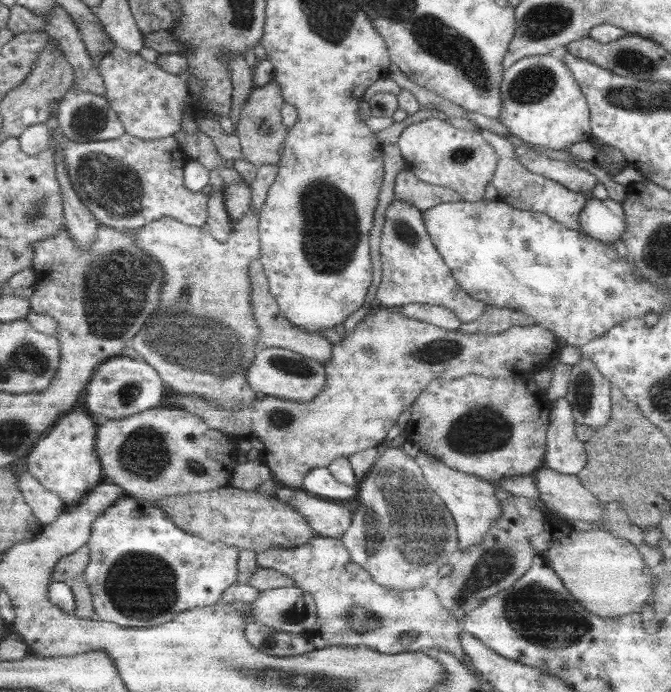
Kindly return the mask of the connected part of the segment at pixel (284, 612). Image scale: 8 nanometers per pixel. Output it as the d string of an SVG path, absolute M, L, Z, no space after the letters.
M297 587L260 591L260 596L251 604L252 612L244 617L245 621L294 635L310 633L319 619L312 596Z

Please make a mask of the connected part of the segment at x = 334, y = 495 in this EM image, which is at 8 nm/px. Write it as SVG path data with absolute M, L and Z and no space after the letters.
M313 468L308 471L303 485L300 487L306 492L325 500L352 500L358 492L358 484L348 486L338 482L326 468Z

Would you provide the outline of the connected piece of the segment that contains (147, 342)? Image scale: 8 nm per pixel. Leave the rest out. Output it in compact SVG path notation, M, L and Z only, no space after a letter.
M260 165L257 169L257 176L249 186L253 213L248 213L234 224L234 230L226 242L219 242L202 228L187 226L172 217L162 217L149 222L135 232L137 247L161 264L166 280L160 292L159 306L148 317L146 326L131 338L129 345L136 350L141 360L146 361L156 370L165 385L182 394L201 396L209 402L221 404L223 408L231 408L232 403L252 404L257 399L255 391L249 387L246 380L246 370L250 368L255 357L255 350L260 349L257 346L259 328L251 307L248 267L256 259L261 258L258 236L259 214L268 196L270 185L278 173L278 166Z

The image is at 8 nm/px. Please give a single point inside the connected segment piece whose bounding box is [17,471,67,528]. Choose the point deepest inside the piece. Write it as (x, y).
(46, 506)

